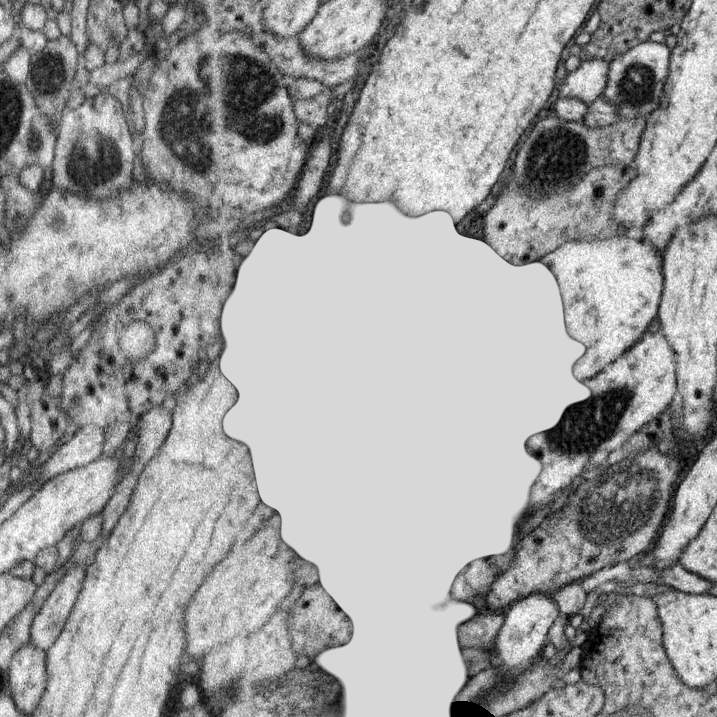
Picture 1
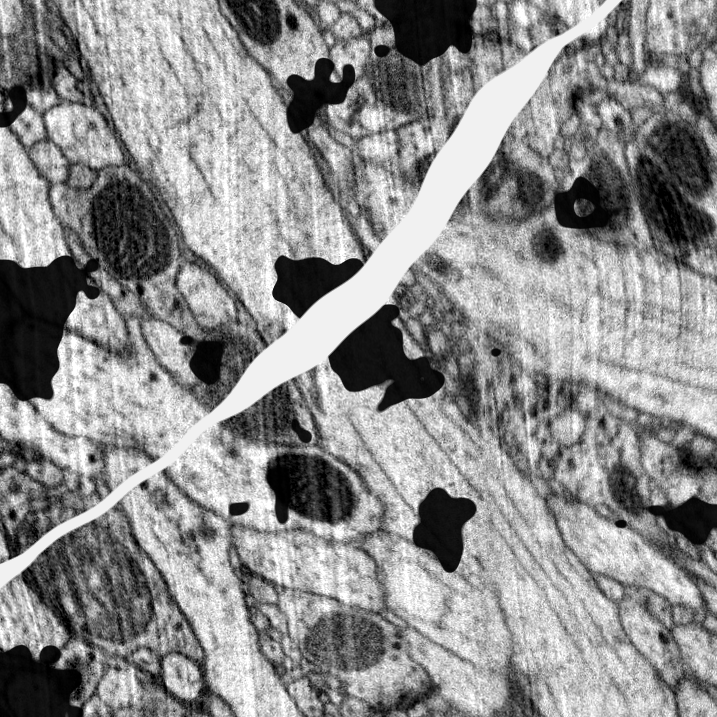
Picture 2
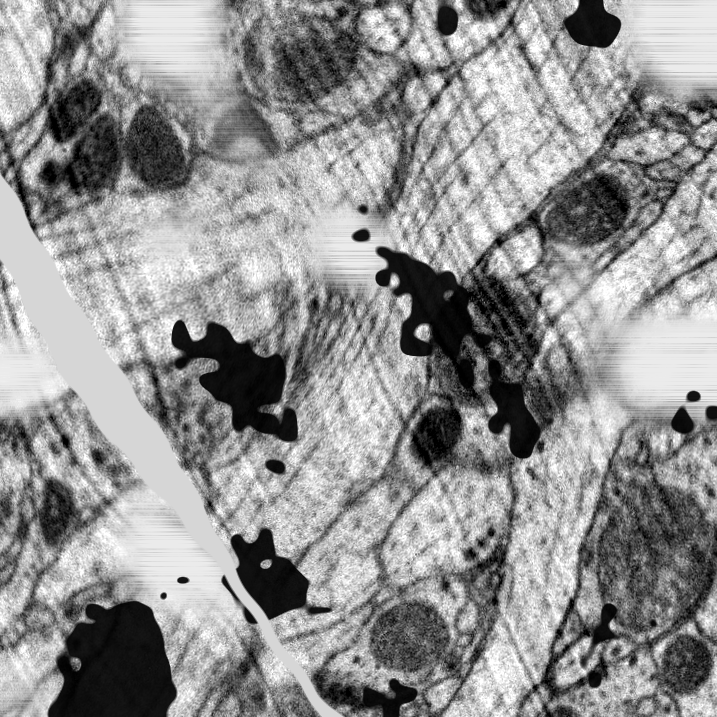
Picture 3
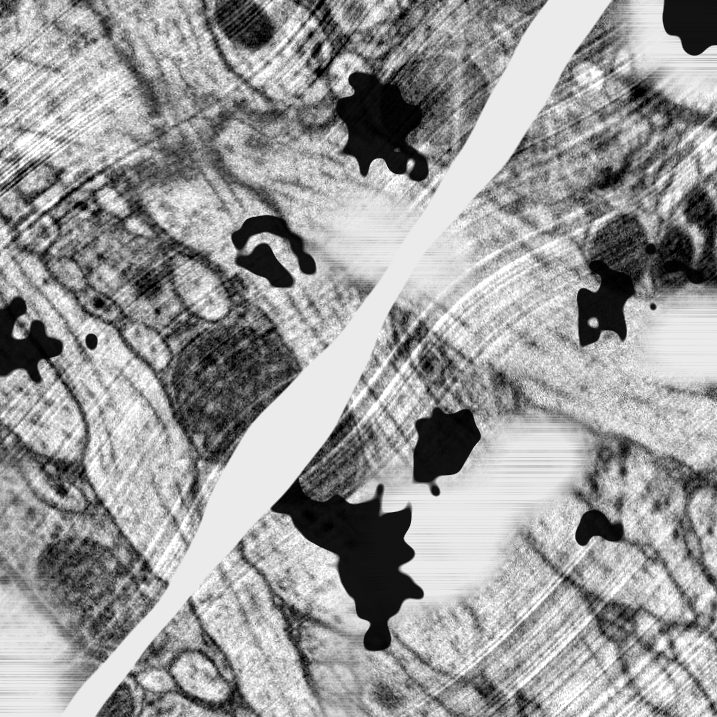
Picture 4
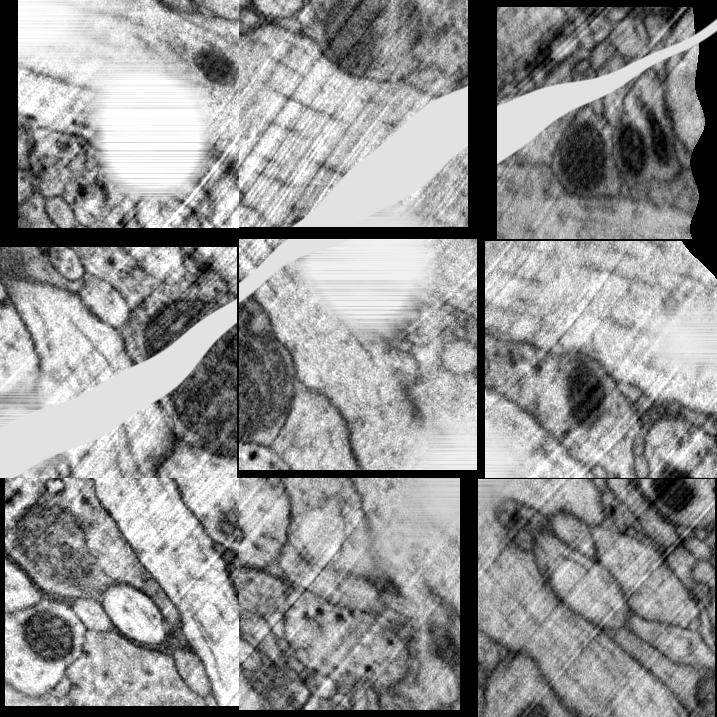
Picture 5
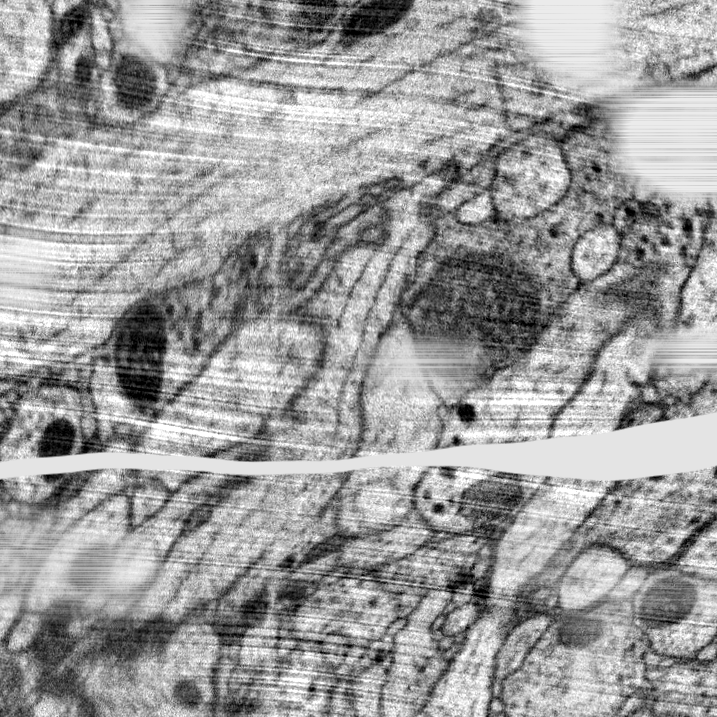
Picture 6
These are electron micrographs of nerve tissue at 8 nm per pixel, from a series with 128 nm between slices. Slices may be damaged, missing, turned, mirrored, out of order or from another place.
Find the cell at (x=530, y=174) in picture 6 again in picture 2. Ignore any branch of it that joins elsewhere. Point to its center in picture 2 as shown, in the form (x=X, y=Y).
(x=213, y=307)

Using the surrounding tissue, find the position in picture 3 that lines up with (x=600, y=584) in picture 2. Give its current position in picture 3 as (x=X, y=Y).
(x=124, y=589)

